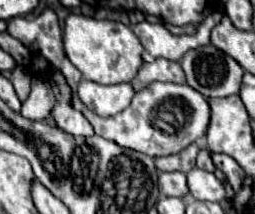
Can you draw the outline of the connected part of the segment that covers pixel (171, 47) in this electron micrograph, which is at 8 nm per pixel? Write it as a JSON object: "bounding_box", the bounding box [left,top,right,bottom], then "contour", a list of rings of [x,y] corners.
{"bounding_box":[133,22,211,63],"contour":[[[141,22],[133,26],[133,32],[143,44],[142,58],[144,62],[151,63],[157,58],[169,58],[179,62],[181,54],[191,48],[199,48],[210,43],[211,26],[207,22],[201,22],[197,26],[195,34],[171,34],[161,24]]]}

